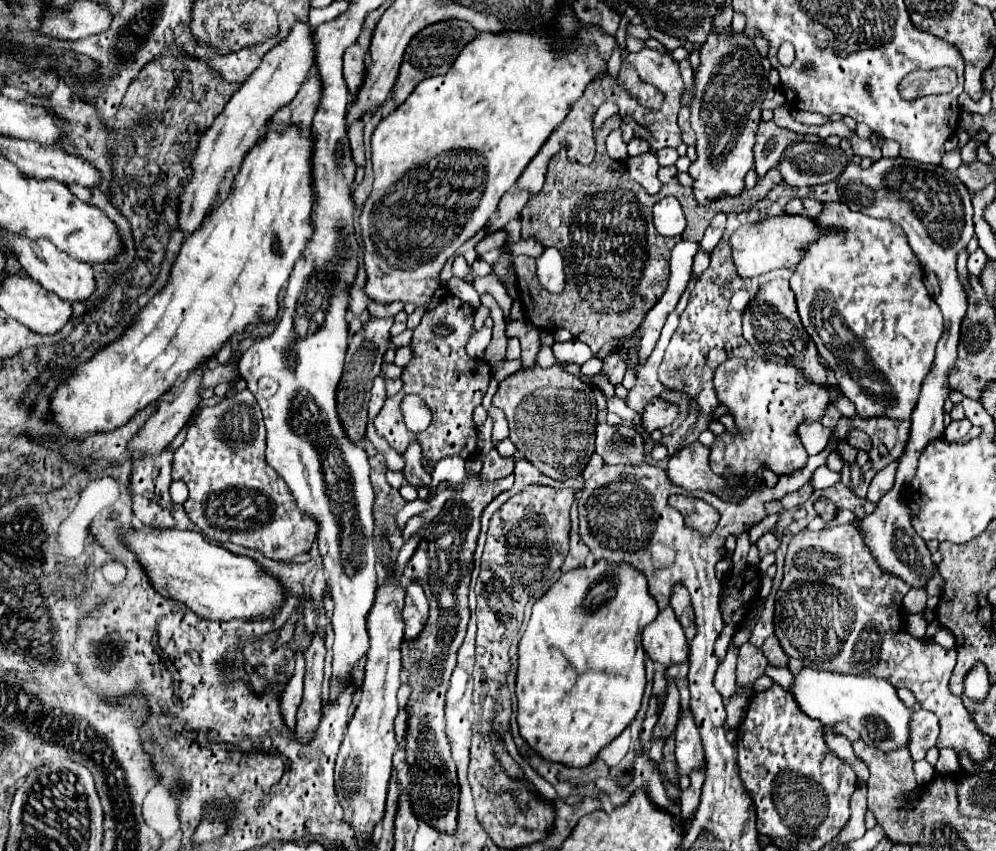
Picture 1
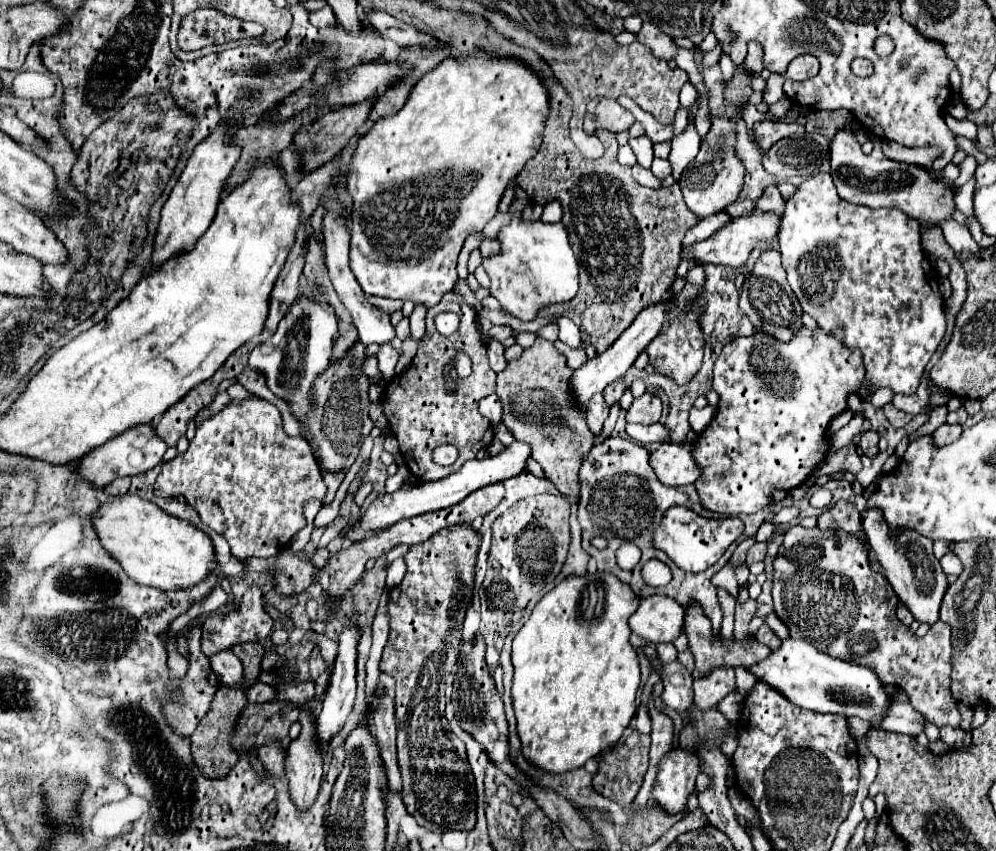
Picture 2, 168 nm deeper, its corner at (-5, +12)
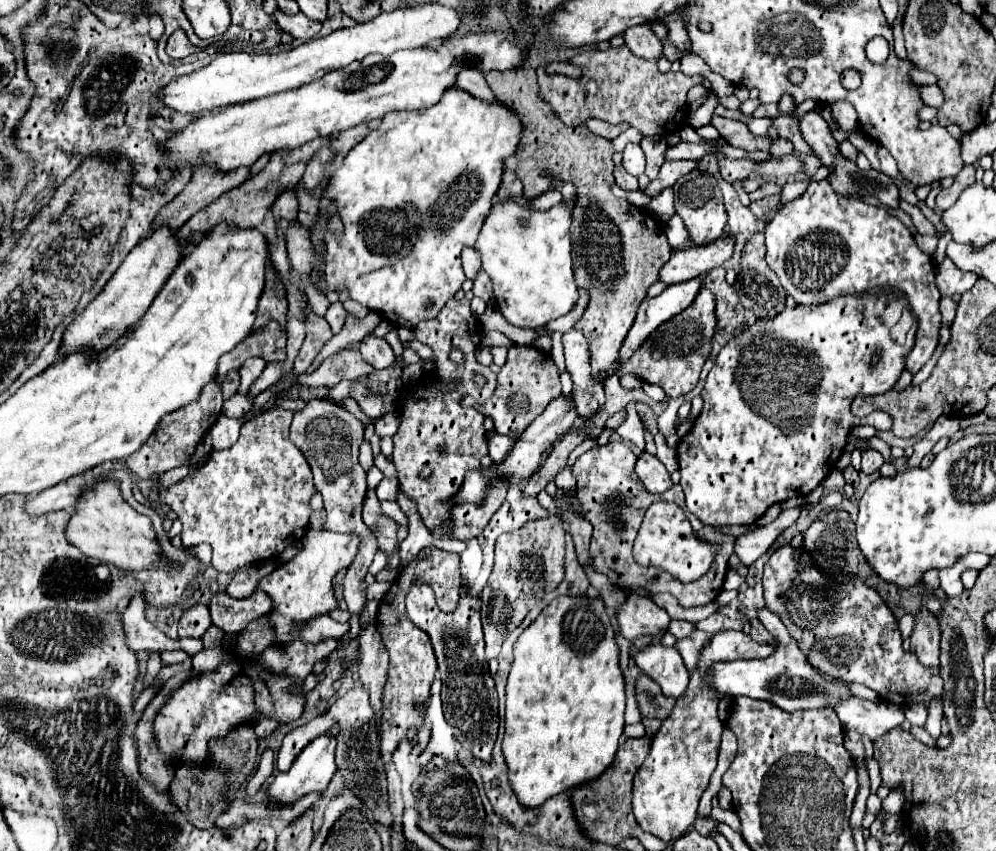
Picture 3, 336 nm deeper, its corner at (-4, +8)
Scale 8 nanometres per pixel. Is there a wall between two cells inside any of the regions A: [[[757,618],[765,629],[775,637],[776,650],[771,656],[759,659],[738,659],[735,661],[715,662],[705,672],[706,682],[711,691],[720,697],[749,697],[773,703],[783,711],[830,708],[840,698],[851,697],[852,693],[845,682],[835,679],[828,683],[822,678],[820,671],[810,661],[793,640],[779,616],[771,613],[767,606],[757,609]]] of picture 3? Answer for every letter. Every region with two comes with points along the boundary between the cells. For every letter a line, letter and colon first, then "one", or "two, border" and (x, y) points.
A: one

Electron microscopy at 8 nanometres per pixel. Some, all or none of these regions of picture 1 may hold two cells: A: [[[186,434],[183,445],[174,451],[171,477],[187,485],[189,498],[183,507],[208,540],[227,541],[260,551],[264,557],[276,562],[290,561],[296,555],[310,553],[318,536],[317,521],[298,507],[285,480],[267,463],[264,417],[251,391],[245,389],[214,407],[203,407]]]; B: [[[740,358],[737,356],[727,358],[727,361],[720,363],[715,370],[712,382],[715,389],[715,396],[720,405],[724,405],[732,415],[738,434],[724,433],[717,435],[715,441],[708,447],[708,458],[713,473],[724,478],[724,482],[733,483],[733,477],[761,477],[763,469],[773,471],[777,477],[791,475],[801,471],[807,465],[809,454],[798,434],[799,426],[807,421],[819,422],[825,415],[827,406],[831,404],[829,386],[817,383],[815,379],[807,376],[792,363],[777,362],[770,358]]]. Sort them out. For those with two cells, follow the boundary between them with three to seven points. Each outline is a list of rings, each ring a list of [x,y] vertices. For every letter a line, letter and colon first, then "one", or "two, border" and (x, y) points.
A: one
B: one

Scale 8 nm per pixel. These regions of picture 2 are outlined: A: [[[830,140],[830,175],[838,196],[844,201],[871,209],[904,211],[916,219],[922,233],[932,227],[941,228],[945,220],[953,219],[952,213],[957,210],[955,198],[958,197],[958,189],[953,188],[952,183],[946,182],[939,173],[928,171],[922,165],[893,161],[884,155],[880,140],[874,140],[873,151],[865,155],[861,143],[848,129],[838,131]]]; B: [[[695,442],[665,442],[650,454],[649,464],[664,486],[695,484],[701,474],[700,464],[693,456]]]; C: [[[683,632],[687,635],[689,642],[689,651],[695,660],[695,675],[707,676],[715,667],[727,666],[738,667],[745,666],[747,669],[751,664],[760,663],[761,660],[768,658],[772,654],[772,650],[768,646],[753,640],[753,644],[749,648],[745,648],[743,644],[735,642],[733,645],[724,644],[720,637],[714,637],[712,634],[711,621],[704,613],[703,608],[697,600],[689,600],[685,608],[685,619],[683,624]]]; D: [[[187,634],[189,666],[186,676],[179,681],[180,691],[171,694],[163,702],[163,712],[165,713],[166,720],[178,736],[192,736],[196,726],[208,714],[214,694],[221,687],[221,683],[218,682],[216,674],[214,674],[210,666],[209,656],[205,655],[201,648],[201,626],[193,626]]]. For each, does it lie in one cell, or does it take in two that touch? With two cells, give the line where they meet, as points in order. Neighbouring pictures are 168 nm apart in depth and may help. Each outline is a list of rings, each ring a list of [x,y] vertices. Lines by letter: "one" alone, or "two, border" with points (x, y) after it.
A: one
B: one
C: one
D: one

